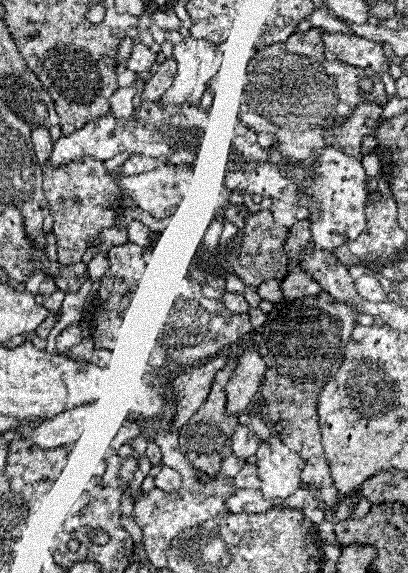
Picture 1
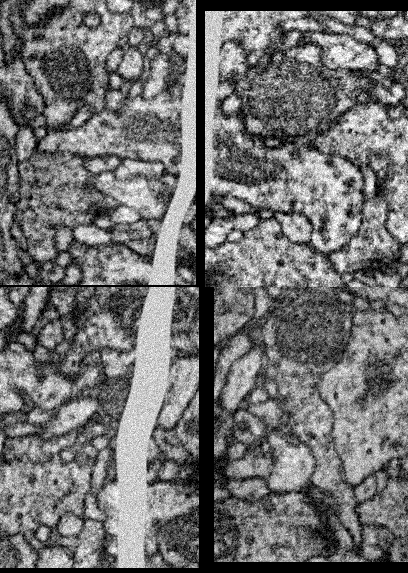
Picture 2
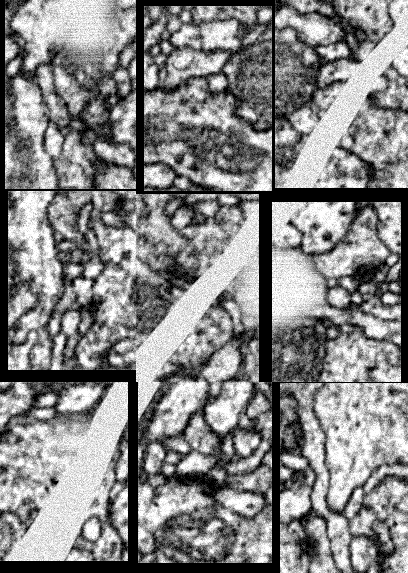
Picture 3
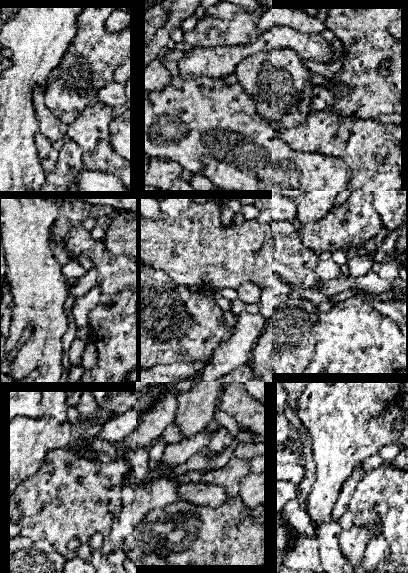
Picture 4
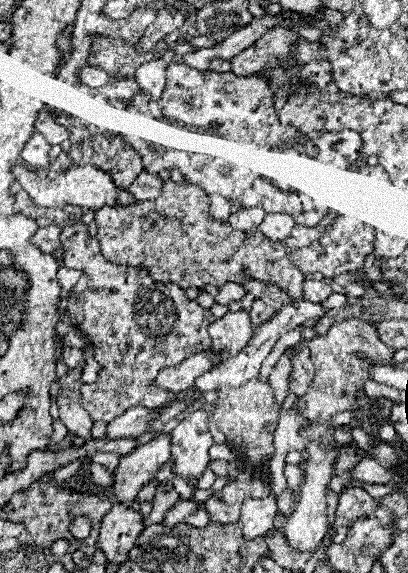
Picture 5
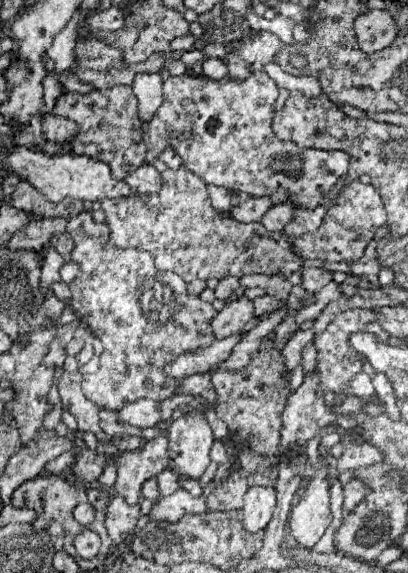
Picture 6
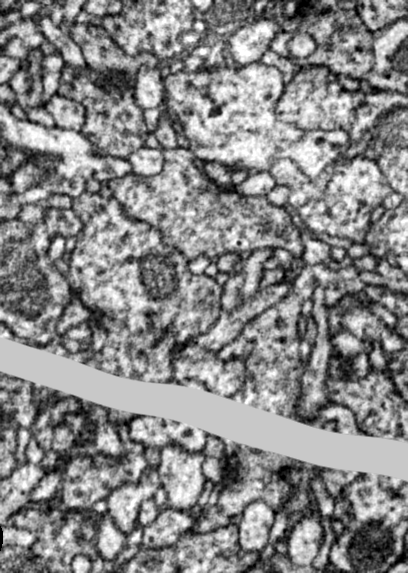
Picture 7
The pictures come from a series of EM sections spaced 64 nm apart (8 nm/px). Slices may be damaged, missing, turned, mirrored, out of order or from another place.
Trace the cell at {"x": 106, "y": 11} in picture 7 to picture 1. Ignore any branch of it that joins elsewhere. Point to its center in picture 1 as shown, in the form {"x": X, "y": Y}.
{"x": 133, "y": 3}

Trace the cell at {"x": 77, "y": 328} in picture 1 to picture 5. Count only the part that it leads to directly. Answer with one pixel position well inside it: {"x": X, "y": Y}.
{"x": 71, "y": 356}

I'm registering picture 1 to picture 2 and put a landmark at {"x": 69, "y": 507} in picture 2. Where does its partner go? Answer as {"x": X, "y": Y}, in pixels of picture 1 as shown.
{"x": 98, "y": 518}

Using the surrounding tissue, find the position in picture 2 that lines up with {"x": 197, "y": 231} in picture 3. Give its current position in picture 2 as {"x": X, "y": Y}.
{"x": 232, "y": 246}

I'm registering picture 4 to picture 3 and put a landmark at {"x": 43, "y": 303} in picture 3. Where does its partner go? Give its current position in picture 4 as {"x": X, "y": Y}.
{"x": 47, "y": 330}

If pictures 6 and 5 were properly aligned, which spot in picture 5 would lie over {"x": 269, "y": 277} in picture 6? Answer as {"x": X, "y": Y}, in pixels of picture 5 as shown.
{"x": 265, "y": 286}

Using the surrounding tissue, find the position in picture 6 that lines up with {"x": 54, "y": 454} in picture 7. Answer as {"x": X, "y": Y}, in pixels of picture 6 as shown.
{"x": 58, "y": 435}

